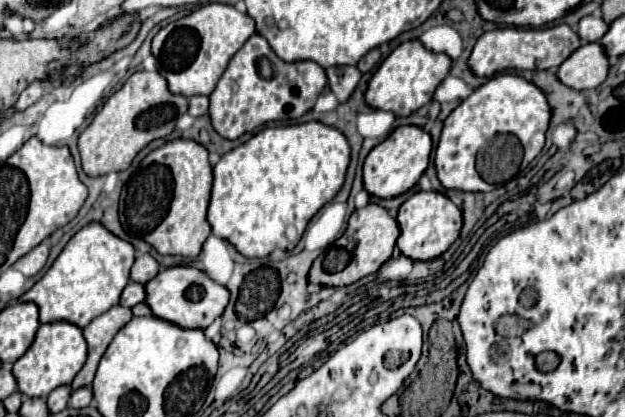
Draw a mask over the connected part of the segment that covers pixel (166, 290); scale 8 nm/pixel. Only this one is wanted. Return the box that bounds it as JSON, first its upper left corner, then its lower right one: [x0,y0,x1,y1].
[146,267,230,329]

